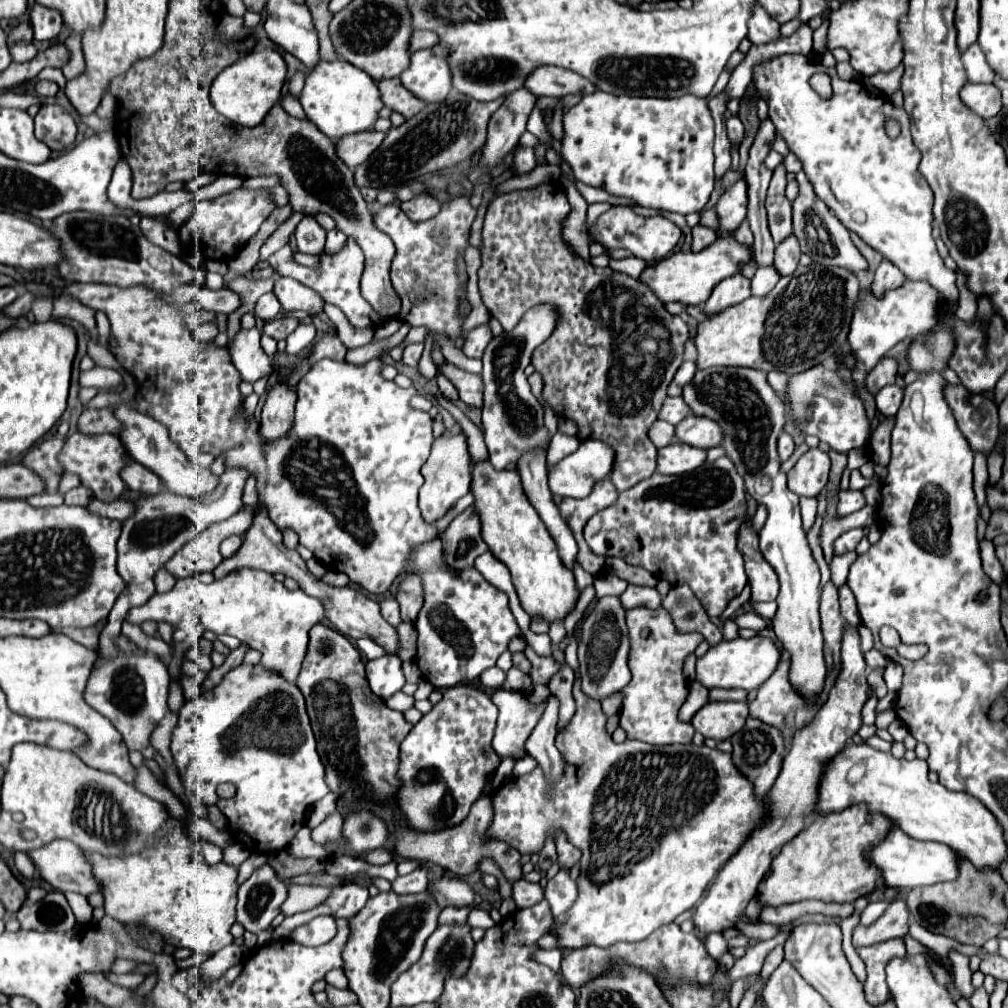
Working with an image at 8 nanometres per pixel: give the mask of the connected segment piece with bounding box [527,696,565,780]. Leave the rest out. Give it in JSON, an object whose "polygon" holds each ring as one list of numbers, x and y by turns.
{"polygon":[[551,696,545,714,541,716,541,722,527,740,527,752,539,762,539,768,543,770,547,780,561,778,565,768,565,760,561,758,561,752,555,746,557,714,559,714,559,700]]}

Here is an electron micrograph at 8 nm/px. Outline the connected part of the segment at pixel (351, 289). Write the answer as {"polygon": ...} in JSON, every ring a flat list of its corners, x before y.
{"polygon":[[353,238,347,240,347,244,343,246,341,252,333,254,333,256,327,256,327,254,321,254,321,266,319,268,307,268,307,266,301,266,293,260,293,250,289,244,285,244,281,250,277,250,273,256,269,256,269,266,273,268,273,274,275,276,291,276,299,282,303,282,305,286,311,286,317,294,321,294,321,298,337,308,343,310,343,314,347,316,347,320,357,326,357,328,375,328,383,322,380,314,375,314,369,304,361,298,361,292,359,292,359,282,361,282,361,274,363,274,363,252,361,248,357,246,357,242]]}

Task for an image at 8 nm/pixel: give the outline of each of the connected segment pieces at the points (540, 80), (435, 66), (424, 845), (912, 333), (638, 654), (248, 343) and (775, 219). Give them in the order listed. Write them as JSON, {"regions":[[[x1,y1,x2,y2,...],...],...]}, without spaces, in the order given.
{"regions":[[[541,66,541,70,533,70,529,78,525,78,525,88,537,96,557,96,563,98,567,94,591,94,591,84,573,74,571,70,561,70,557,66]],[[435,44,433,48,423,48,411,54,411,66,399,76,401,84,413,92,423,102,443,102,453,90,449,74,449,48,445,44]],[[481,796,473,804,469,818,465,818,461,826,449,826,449,830,439,830,437,834,417,834,417,830,409,830,409,826,401,822,395,836,395,854,401,858,435,862,451,870,455,876,469,876,479,870,481,858,491,858,495,860,503,876,513,884,523,878,521,854,517,854,517,850,513,850,511,846,505,846,505,842,485,842,485,830,489,830,489,822,493,822,493,802,489,802,489,796]],[[907,280,897,290,887,290,881,298,875,298,869,288,861,288,857,310,853,312,853,322,849,330,847,341,853,354,857,356,857,366,853,370,853,380,857,384,857,390,861,394,861,400,865,404,867,417,870,421,875,417,875,398,861,386,865,380,865,374,877,364,877,360,887,354,895,344,903,340,911,340,923,332,927,332,935,322,941,308,941,296,937,290,933,290,927,282,913,282]],[[631,608,627,612,627,628,629,628,629,638,631,638,629,670,633,674,633,678,625,686,625,690,621,690,623,702,621,702,621,710,619,710,619,726,627,732,627,738,637,738,647,744,655,744,655,746,689,744,695,734,693,726,677,720,677,712,689,694,689,682,683,676,683,662,703,642,703,636,697,632,679,632,673,626,673,618,669,618,669,612,665,608,657,608,657,610]],[[241,328,229,344,233,364,245,382,255,382,271,372,271,358,263,352,259,338,261,332,257,328]],[[779,164,773,172,769,190,767,190,767,214,769,214,769,230,779,244,785,240,791,232,791,202,785,196,785,184,787,184,787,172,783,164]]]}

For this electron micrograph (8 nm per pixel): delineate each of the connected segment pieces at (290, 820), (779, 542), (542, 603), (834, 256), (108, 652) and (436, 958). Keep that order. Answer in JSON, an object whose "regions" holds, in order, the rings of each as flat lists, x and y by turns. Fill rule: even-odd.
{"regions":[[[239,664,225,674,221,684,211,692,185,702,179,710,179,722,173,730,171,754,179,768,185,788,199,796,207,806,215,804,229,822,229,832,251,852,273,854,289,846,297,830,307,822,307,816,329,786,325,784,325,766,315,750,317,742,311,730,311,720,305,710,305,698,295,682,285,682,281,674,265,670,261,664],[231,782,237,794,229,800,217,796,217,786]],[[737,366,697,370,693,382,685,386,683,398,695,416,713,418,723,428,721,446,725,454,743,476,745,490,767,508,767,520,759,532,759,548,781,582,771,628,791,656,791,684,807,700,817,698,827,674,819,622,819,568,811,556,801,524,799,496,787,488,787,476,781,472,781,460,777,458,777,438,789,422,789,406,773,392,765,372]],[[491,462,477,464,473,468,471,492,481,516,483,540,491,554,509,568,523,610,529,616,539,616,547,624,571,614,581,592,575,586,573,572,561,562,555,540,533,510,529,498,525,498,519,474,511,470,493,470]],[[799,172,795,178,799,182,799,196,793,202,793,234,799,238,801,252,811,256,811,260,815,264,849,268,855,274,857,272,865,272,867,270,867,260,863,258,863,254,851,242,849,230,837,220,837,216,825,206,825,202,821,202,815,196,813,186,809,184,809,180,805,178,803,172]],[[241,468,225,470,221,474,219,488,209,498,203,498,203,500,195,500,189,496,177,496,171,492,161,492,155,496,141,496,133,502,135,512,133,512,133,516,129,516,123,522,123,532,117,540,117,552,119,552,117,572,125,580,125,590,117,598,113,610,109,612,109,622,101,632,101,638,99,638,101,654,105,654,107,658,117,654,113,638,121,634,121,624,127,616,127,610,135,608,135,606,143,606,155,594,155,584,153,584,155,572,159,568,163,568,167,564,167,560,179,548,183,548,183,544,193,540,199,532,209,528,211,524,231,518,233,514,237,514,243,508,241,492,243,492,247,476,249,474]],[[441,924,437,930,427,938,431,942,431,948,425,948,421,958,403,972,397,982,391,986,391,1006,415,1006,421,1002,437,1002,443,994,445,978,447,976,459,976,469,970,469,962,473,958,475,940,471,938,471,926,469,924]]]}

